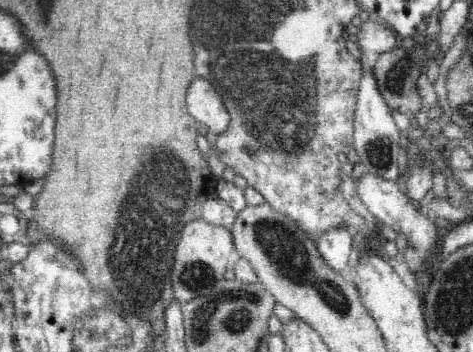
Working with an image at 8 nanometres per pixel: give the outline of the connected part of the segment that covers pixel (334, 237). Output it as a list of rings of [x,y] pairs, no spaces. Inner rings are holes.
[[[344,227],[329,228],[317,238],[316,243],[320,255],[326,259],[326,262],[334,271],[344,270],[348,266],[348,256],[350,256],[354,235]]]

